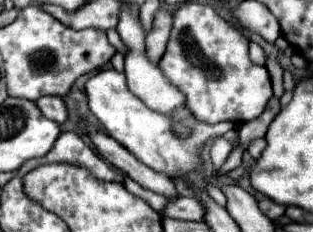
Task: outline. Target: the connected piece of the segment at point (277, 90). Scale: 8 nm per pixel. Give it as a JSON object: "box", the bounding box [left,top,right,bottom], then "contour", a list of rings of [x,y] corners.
{"box":[266,57,284,97],"contour":[[[266,57],[266,69],[268,69],[268,73],[270,73],[270,77],[272,77],[272,87],[274,87],[274,97],[282,97],[282,93],[284,93],[284,87],[282,87],[282,73],[284,73],[284,69],[280,67],[280,63],[276,61],[276,59],[272,59],[272,57]]]}

